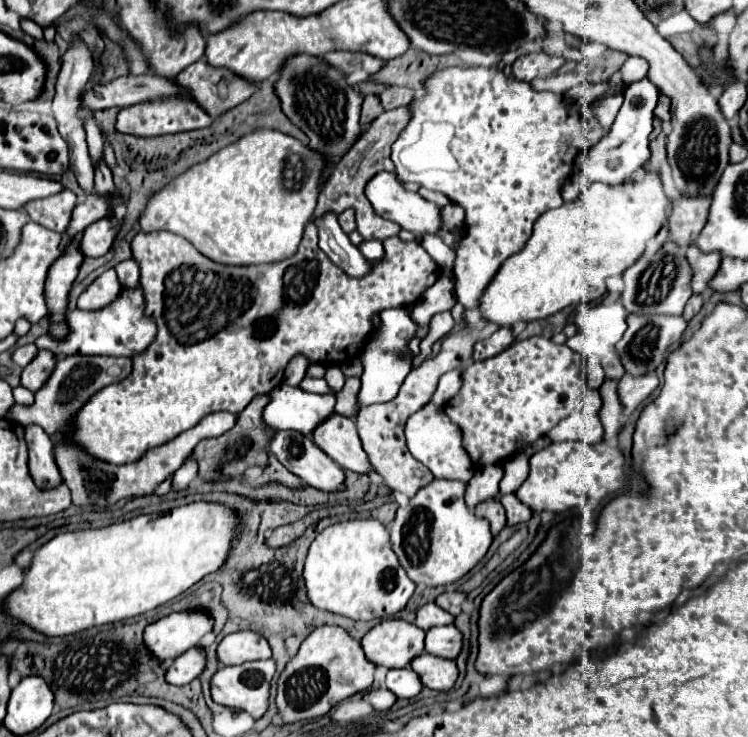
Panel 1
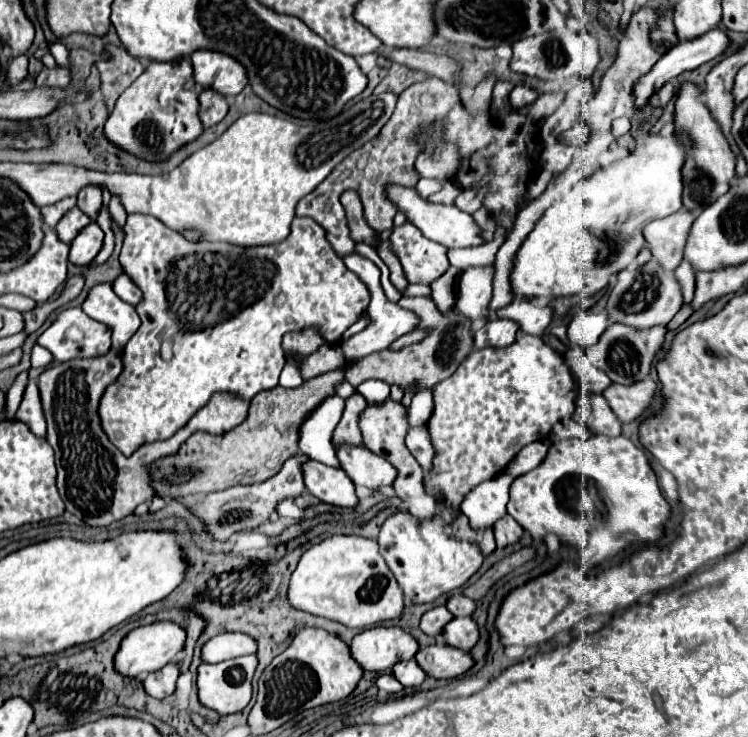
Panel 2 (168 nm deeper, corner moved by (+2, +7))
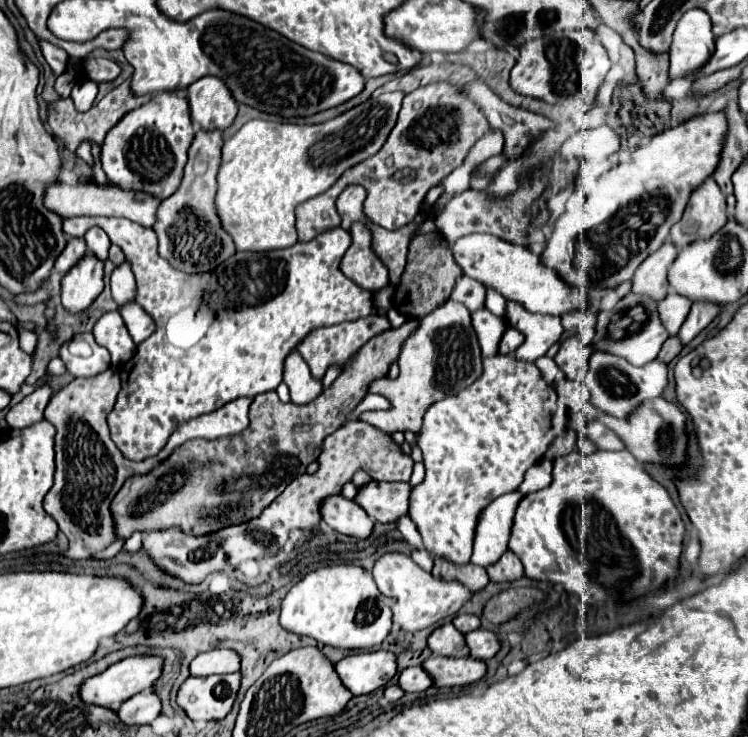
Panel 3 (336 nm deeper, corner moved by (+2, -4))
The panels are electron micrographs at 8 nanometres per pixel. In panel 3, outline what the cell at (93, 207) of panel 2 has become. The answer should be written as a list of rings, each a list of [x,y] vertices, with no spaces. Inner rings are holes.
[[[91,227],[85,233],[85,241],[87,241],[87,249],[93,251],[101,261],[107,259],[111,243],[109,243],[109,237],[105,235],[105,231],[101,231],[101,227]]]

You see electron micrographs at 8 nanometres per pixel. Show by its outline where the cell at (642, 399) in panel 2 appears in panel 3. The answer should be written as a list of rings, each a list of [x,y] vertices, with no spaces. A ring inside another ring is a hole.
[[[663,397],[649,399],[637,405],[629,417],[617,419],[613,415],[601,415],[603,423],[617,433],[617,437],[625,443],[625,447],[641,461],[665,463],[665,465],[681,465],[685,461],[687,437],[685,437],[685,415],[679,405],[665,401]]]

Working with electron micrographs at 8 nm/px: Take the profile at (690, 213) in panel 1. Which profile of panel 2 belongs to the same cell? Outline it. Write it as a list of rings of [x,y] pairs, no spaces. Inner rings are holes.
[[[681,208],[681,212],[667,216],[665,220],[655,220],[653,224],[647,224],[645,228],[645,240],[647,240],[647,248],[651,250],[653,260],[667,272],[673,272],[679,264],[681,264],[681,250],[685,248],[685,240],[687,240],[687,232],[691,228],[695,220],[695,214]]]

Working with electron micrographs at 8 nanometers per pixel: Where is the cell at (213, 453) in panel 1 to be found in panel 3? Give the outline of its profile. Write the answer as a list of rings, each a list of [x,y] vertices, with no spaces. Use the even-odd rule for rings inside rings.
[[[407,321],[399,329],[389,329],[373,337],[353,355],[353,363],[311,403],[281,403],[275,391],[257,395],[249,407],[251,425],[245,433],[217,441],[187,441],[147,475],[127,479],[111,503],[117,535],[129,537],[133,531],[167,527],[181,527],[185,533],[205,535],[257,517],[287,483],[319,457],[323,439],[345,425],[347,415],[365,397],[369,383],[387,375],[389,365],[399,355],[403,339],[407,339],[413,329],[415,323]]]

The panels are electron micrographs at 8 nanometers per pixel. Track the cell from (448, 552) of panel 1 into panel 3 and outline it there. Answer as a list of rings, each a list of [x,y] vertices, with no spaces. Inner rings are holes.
[[[401,551],[385,553],[381,559],[375,561],[375,567],[371,573],[379,591],[385,597],[393,599],[393,605],[391,605],[393,621],[403,631],[419,631],[449,615],[455,615],[461,609],[461,605],[471,597],[469,589],[463,583],[443,581],[443,579],[433,577],[433,573],[427,573],[425,569],[417,567],[411,555],[401,553]]]

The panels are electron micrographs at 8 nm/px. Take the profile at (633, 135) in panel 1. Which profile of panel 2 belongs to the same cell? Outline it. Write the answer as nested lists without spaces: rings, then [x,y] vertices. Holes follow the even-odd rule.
[[[715,28],[715,30],[707,32],[705,36],[701,36],[701,40],[689,40],[689,44],[675,46],[673,52],[669,52],[669,56],[663,56],[653,66],[653,72],[643,76],[635,84],[635,108],[645,106],[649,96],[657,88],[661,88],[665,82],[675,80],[675,76],[679,76],[687,70],[695,70],[701,64],[721,56],[727,50],[729,42],[731,42],[731,38],[727,36],[727,32],[721,28]]]

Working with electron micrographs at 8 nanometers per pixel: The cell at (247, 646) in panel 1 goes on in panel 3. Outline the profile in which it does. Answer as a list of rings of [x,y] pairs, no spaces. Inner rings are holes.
[[[213,649],[199,653],[191,661],[193,677],[207,677],[215,673],[235,673],[241,669],[241,655],[233,649]]]

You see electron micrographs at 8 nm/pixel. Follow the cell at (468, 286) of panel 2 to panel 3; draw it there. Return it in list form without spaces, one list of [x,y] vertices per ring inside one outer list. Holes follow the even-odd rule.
[[[485,307],[481,311],[473,311],[471,321],[473,321],[473,329],[477,333],[483,355],[495,355],[499,339],[505,331],[505,321],[497,315],[493,315]]]

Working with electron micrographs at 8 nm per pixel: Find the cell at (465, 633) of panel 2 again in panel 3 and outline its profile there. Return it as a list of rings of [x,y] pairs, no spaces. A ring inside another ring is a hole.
[[[477,629],[477,631],[471,631],[469,635],[465,635],[465,643],[469,647],[469,655],[473,659],[481,659],[481,661],[491,659],[499,651],[497,635],[493,631],[485,631],[485,629]]]

